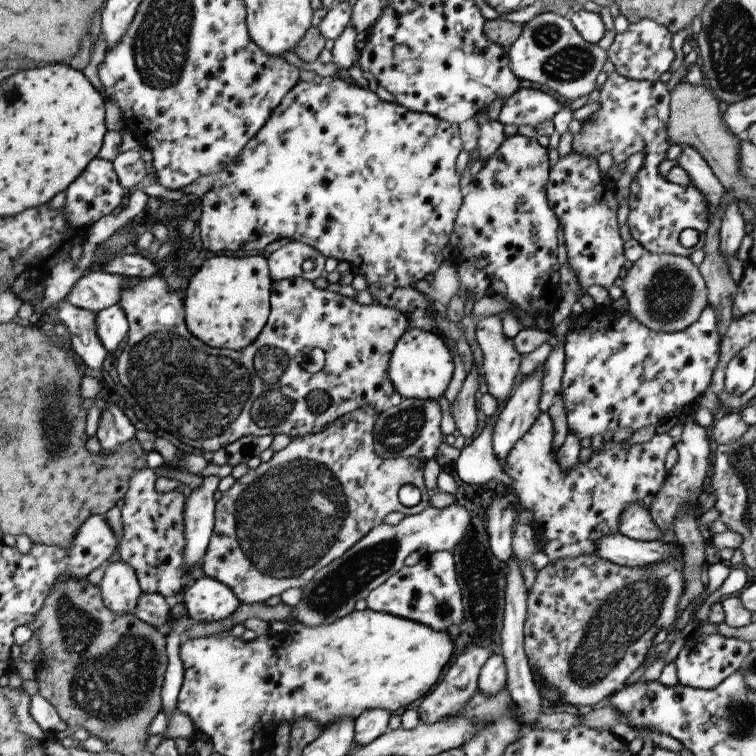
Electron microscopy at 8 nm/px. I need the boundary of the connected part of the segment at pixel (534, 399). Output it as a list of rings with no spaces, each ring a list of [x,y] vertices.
[[[544,364],[522,380],[508,402],[501,408],[492,434],[494,454],[501,466],[504,466],[506,454],[512,446],[528,432],[540,416],[542,374],[544,374]]]

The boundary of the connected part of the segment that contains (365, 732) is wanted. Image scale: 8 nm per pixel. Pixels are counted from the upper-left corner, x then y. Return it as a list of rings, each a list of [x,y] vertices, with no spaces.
[[[370,708],[365,710],[355,719],[354,740],[360,746],[370,744],[379,736],[382,736],[388,728],[388,722],[392,717],[392,713],[382,708]]]

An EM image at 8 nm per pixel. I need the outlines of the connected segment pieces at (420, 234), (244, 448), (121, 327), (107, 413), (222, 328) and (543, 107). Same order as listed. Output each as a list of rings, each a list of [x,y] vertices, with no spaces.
[[[316,75],[310,81],[298,81],[292,90],[282,99],[282,102],[270,114],[266,124],[246,144],[236,160],[232,160],[220,172],[218,180],[212,188],[202,196],[202,214],[197,230],[205,250],[210,252],[254,252],[264,250],[268,244],[281,238],[292,238],[321,252],[325,258],[336,258],[338,262],[348,262],[355,275],[362,274],[368,280],[368,292],[372,294],[374,304],[396,308],[402,314],[410,317],[426,332],[436,331],[433,310],[435,303],[419,289],[421,282],[428,274],[432,274],[442,265],[442,252],[449,245],[454,221],[462,206],[464,196],[460,180],[462,174],[456,171],[456,158],[462,151],[462,141],[458,130],[459,124],[446,122],[428,113],[418,113],[398,103],[382,100],[368,86],[366,88],[348,78],[322,77]]]
[[[274,434],[255,437],[252,435],[243,436],[232,444],[220,448],[211,453],[210,462],[214,464],[246,464],[252,456],[260,456],[266,448],[270,447],[274,440]]]
[[[118,305],[98,312],[96,314],[96,332],[108,352],[116,350],[129,333],[126,312]]]
[[[106,401],[106,408],[101,411],[97,437],[102,446],[102,454],[112,454],[118,446],[135,437],[134,424],[114,403]]]
[[[218,254],[208,258],[188,279],[184,310],[189,332],[214,348],[242,350],[250,346],[266,326],[272,283],[269,264],[264,256],[238,258]]]
[[[520,88],[503,102],[499,121],[508,126],[538,126],[559,112],[562,105],[543,90]]]

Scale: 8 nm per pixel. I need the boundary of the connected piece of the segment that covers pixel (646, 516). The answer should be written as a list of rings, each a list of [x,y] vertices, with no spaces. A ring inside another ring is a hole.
[[[638,502],[626,506],[626,510],[620,514],[618,531],[637,541],[660,541],[662,536],[662,530],[658,530],[648,510]]]

